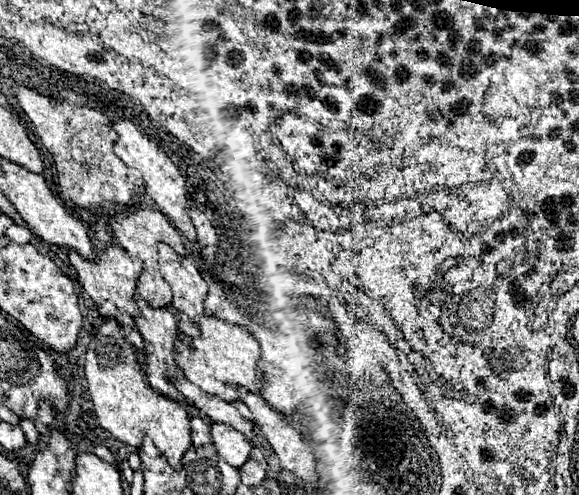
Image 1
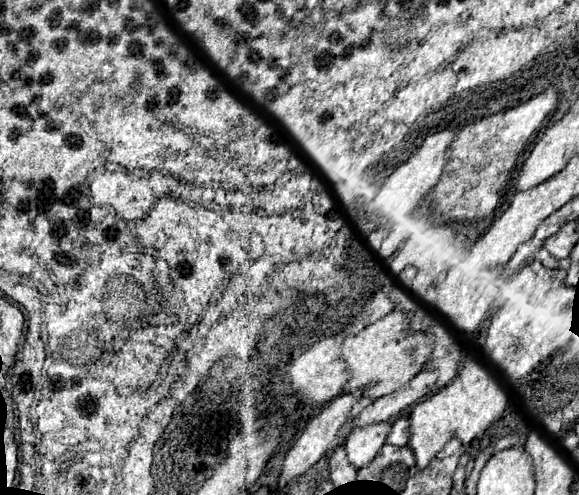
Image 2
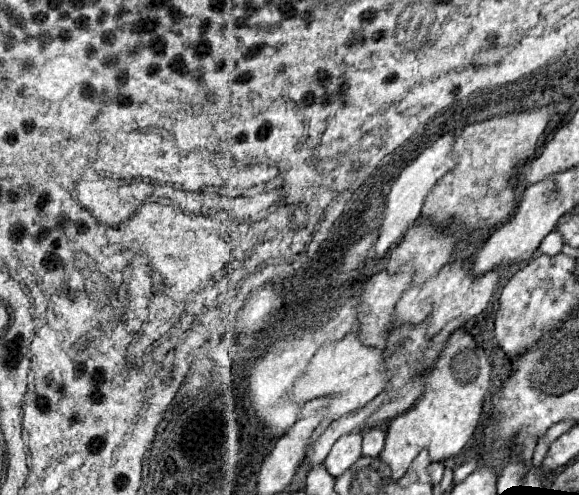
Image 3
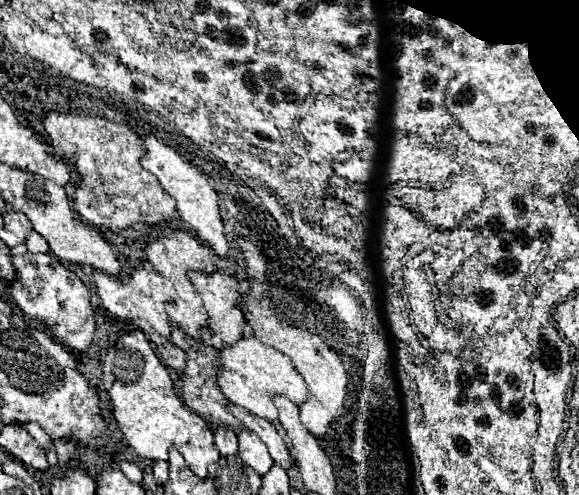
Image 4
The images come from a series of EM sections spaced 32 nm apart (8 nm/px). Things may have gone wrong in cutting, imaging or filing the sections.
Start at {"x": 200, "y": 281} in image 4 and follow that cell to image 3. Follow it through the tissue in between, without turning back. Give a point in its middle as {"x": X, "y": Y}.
{"x": 383, "y": 289}

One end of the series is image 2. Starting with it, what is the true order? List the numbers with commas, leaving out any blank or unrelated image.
2, 1, 3, 4

